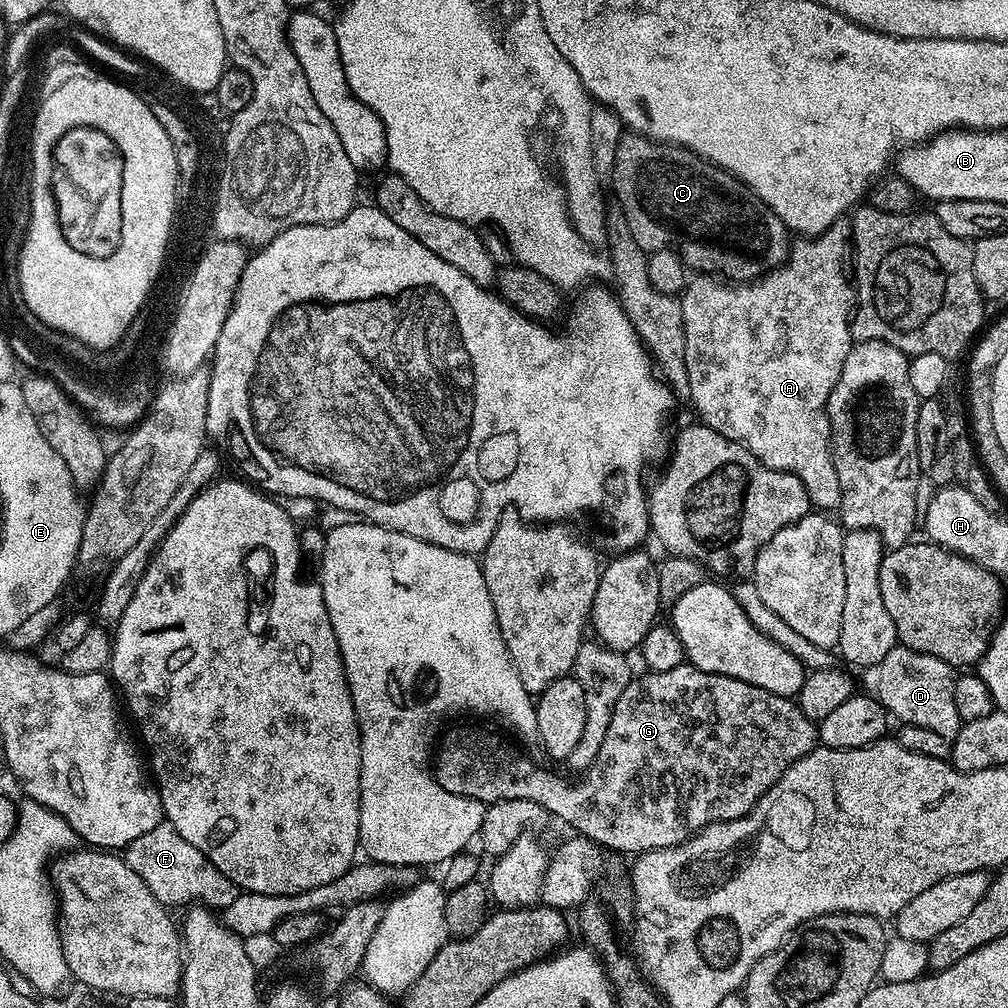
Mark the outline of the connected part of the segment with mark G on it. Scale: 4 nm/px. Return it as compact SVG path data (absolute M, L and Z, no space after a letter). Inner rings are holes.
M687 662L674 666L674 670L662 670L661 672L645 671L644 676L637 675L622 690L622 698L618 698L618 706L614 706L614 718L610 718L610 730L606 730L606 739L598 750L598 758L576 781L571 784L568 780L560 780L556 772L548 768L539 768L528 756L523 756L512 744L503 744L496 740L496 736L488 728L452 728L444 737L439 737L440 745L434 748L434 775L438 786L450 794L465 796L471 800L481 800L486 806L498 802L510 802L510 798L526 798L530 802L538 802L548 811L549 817L561 820L573 828L573 833L586 836L601 849L612 852L653 852L659 848L673 848L682 841L689 840L696 832L701 832L708 824L717 824L719 820L733 820L742 818L750 809L782 778L782 774L795 760L801 760L806 754L810 754L818 744L818 728L813 720L802 714L799 704L795 699L778 694L770 694L758 686L750 686L750 682L742 682L738 678L730 678L722 674L707 672L701 668L695 668Z

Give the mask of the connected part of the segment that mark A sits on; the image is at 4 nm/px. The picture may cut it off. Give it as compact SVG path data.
M847 219L835 220L820 236L801 239L801 244L791 245L788 258L778 268L765 272L759 280L751 282L725 282L720 278L713 278L708 274L700 274L689 279L686 287L679 297L684 319L684 333L686 334L686 370L688 371L687 395L692 396L692 404L701 421L722 434L727 440L741 444L750 454L754 454L766 466L774 470L782 470L794 474L806 486L808 497L813 505L820 510L836 510L840 507L840 487L838 474L834 470L832 461L832 431L828 421L828 399L830 392L842 374L842 366L846 362L846 354L850 354L854 337L850 327L850 317L854 312L854 288L844 277L844 251L849 251L852 238L852 225Z

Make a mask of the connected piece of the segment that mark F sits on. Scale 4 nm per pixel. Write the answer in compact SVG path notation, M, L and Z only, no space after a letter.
M167 822L154 826L154 830L142 834L142 838L134 838L134 842L123 849L122 860L127 871L129 868L148 887L152 895L149 897L158 904L188 906L199 902L205 908L223 910L238 895L234 881L226 878L226 874L222 874L222 870L198 850L198 846L190 846L190 842L186 842L186 838L182 838L182 834Z

